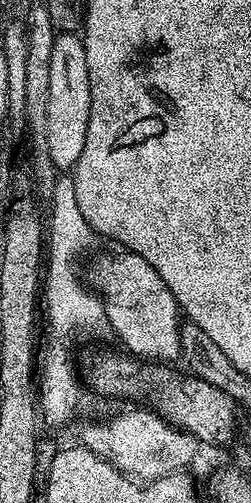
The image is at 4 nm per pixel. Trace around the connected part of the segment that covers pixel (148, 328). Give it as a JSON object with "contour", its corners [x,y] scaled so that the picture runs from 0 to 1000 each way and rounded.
{"contour":[[[486,499],[482,509],[402,509],[371,525],[371,535],[355,541],[351,563],[367,579],[398,588],[426,640],[430,658],[454,660],[482,674],[478,690],[510,706],[550,710],[582,720],[689,720],[673,716],[725,714],[721,696],[721,648],[729,642],[729,622],[721,610],[705,606],[705,594],[665,577],[649,553],[618,545],[606,529],[586,529],[570,513],[554,513],[530,501]]]}

